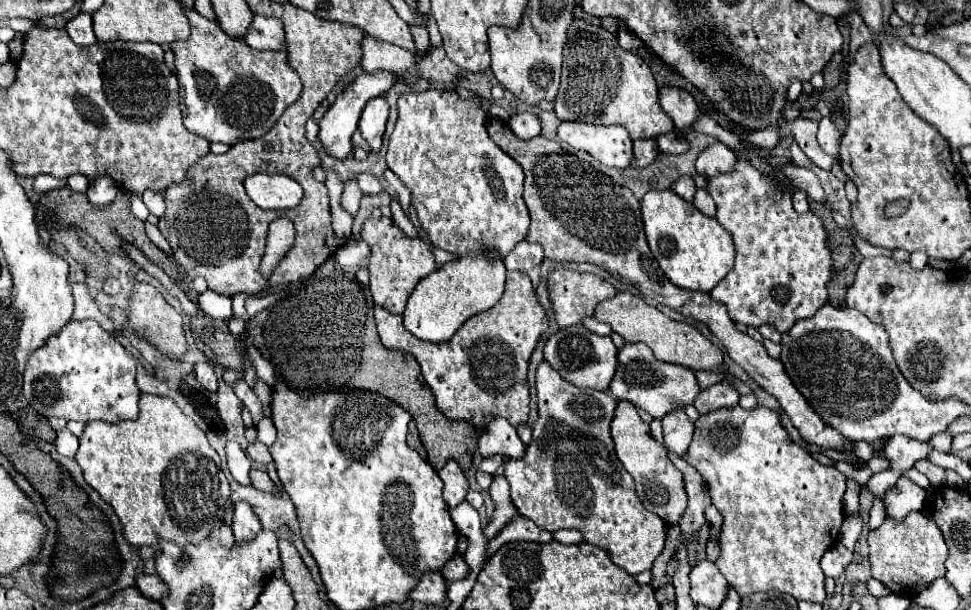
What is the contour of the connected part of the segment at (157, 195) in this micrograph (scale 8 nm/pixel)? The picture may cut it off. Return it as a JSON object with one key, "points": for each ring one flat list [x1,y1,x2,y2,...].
{"points":[[147,189,147,191,143,193,143,203,145,203,147,209,149,209,153,215,157,215,157,217,161,217,161,215,165,213,165,201,163,201,163,193,161,193,161,191,151,191,151,189]]}

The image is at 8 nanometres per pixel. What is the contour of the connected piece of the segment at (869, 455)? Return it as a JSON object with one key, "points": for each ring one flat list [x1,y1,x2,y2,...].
{"points":[[889,439,887,441,883,441,883,445,867,445,865,441,863,443,857,443,855,447,855,455,859,457,859,459,863,459,863,461,869,461,869,459,873,459,877,453,881,453,883,451,883,447,889,443]]}

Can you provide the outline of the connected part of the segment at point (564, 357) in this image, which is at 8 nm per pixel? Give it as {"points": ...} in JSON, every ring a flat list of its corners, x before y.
{"points":[[571,325,553,333,545,343,545,361,553,365,553,369,577,387,591,387,599,391,607,391,609,383,617,369,617,347,611,337,601,337,581,325]]}

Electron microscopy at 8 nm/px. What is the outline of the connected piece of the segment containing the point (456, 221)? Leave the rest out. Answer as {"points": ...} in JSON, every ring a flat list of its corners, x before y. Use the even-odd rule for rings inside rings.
{"points":[[427,89,423,93,403,93,397,99,399,117,395,131,389,137,387,165,411,191,411,205,415,207,423,231,429,235,433,247,445,249,453,255,469,255,475,247,495,247,505,257,529,229,529,213,523,201,523,171,487,133,487,115,479,97,461,99,457,91]]}

